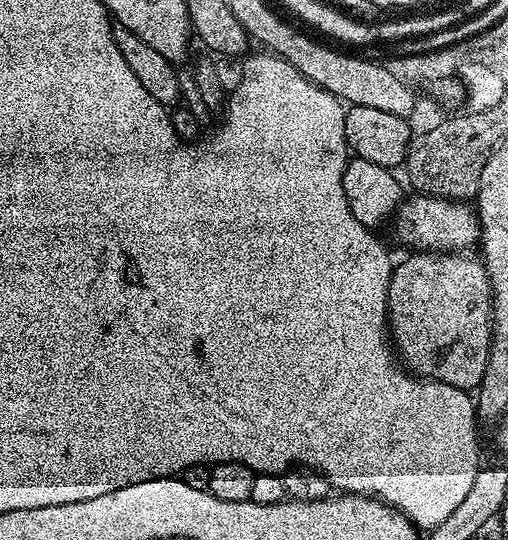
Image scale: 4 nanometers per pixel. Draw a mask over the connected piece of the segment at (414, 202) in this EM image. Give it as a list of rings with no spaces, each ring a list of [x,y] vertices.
[[[412,194],[399,204],[394,216],[395,231],[405,246],[416,252],[463,253],[480,242],[479,221],[476,212],[466,202],[454,199],[438,199],[435,195]]]

